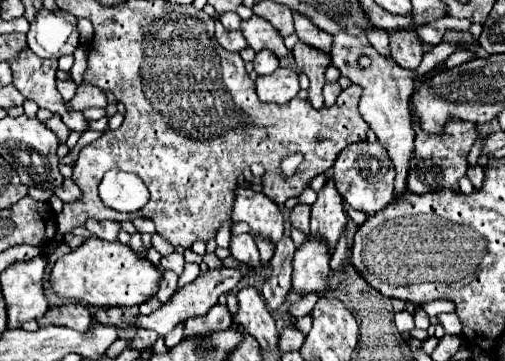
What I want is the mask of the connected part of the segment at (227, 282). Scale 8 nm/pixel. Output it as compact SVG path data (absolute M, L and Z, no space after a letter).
M227 267L217 269L217 271L211 271L211 269L209 269L207 273L203 273L201 277L197 277L193 283L189 283L189 285L185 285L181 291L177 291L177 293L173 295L173 299L171 299L169 303L165 303L161 309L157 309L155 313L151 313L151 315L137 315L137 317L131 321L131 325L145 325L145 329L153 329L153 331L157 331L159 335L167 335L167 333L173 331L173 327L175 327L177 323L187 321L189 317L195 317L195 315L205 315L207 309L217 303L219 295L229 293L229 291L239 283L239 279L241 279L241 275L239 275L239 271L235 271L235 269L227 269Z

